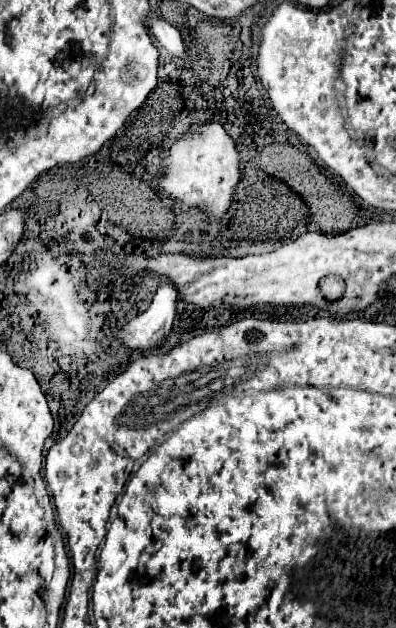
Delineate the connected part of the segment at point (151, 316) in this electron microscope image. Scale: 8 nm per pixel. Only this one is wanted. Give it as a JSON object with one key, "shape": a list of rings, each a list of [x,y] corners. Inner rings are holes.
{"shape":[[[163,282],[151,302],[151,306],[129,320],[117,334],[121,346],[131,352],[137,350],[151,350],[161,348],[165,338],[171,332],[171,324],[175,318],[175,304],[177,304],[177,290],[171,282]]]}

